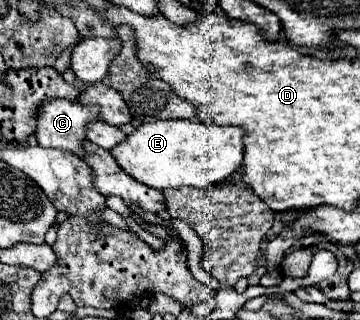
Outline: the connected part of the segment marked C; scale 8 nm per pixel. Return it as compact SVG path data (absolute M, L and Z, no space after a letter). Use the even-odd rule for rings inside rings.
M56 99L56 101L44 101L36 113L36 139L40 147L56 147L56 149L64 149L70 153L76 153L80 157L80 153L84 155L82 149L82 141L84 137L84 129L90 121L98 119L98 111L96 105L80 105L78 101L68 101L68 99Z

